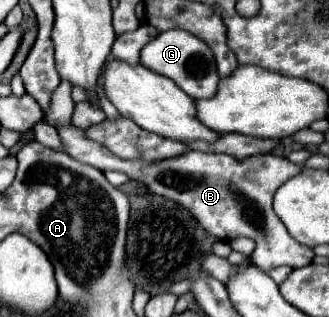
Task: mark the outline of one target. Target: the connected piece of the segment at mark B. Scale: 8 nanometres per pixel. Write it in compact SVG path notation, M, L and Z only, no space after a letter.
M61 124L57 130L63 142L63 150L73 156L75 160L89 164L99 170L121 170L131 180L141 180L147 188L157 194L181 204L205 232L217 236L219 240L233 240L239 236L255 240L255 250L251 254L251 262L261 270L269 272L277 266L291 266L301 268L311 264L313 250L297 244L293 236L289 236L283 222L273 212L273 194L275 190L285 184L285 180L301 174L305 166L293 164L291 160L277 156L277 154L261 154L237 160L229 154L211 154L211 152L197 152L191 150L183 156L173 160L161 160L153 164L145 164L139 160L121 160L113 156L105 146L89 140L83 128L73 124Z

